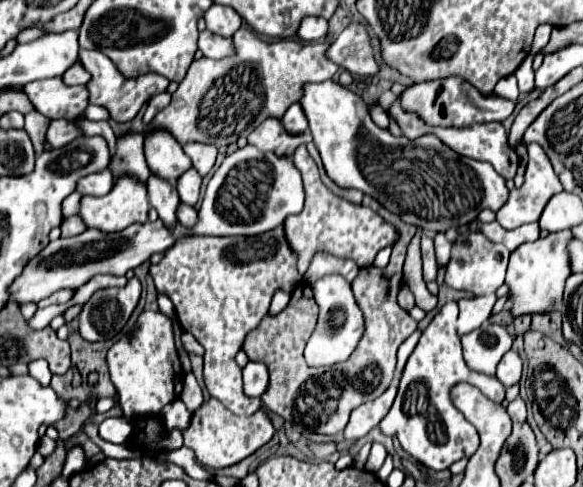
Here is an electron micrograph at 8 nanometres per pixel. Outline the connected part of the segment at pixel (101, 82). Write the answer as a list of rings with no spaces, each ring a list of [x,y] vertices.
[[[81,50],[79,52],[79,60],[87,68],[87,72],[91,72],[91,82],[87,84],[89,102],[105,106],[109,110],[111,118],[115,118],[117,122],[133,120],[135,114],[141,110],[141,106],[151,96],[165,92],[167,86],[169,86],[169,80],[165,76],[159,76],[157,72],[145,72],[145,74],[135,76],[135,78],[127,78],[125,74],[119,72],[119,68],[103,52],[97,52],[97,50]]]

